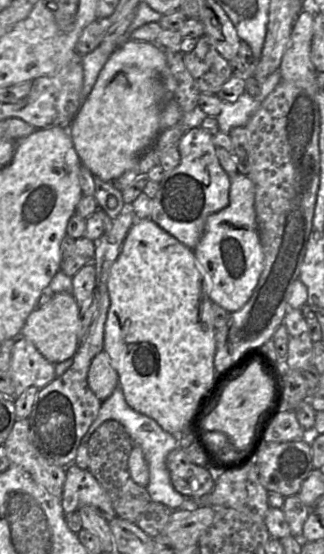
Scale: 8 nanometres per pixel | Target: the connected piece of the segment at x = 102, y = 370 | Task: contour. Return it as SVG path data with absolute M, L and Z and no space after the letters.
M102 350L92 359L87 381L93 393L102 402L109 398L118 386L118 373L112 367L110 357L105 350Z

